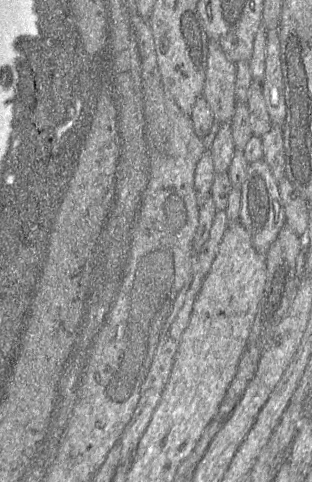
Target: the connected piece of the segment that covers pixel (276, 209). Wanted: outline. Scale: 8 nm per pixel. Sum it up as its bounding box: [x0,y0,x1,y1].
[239,159,286,255]

